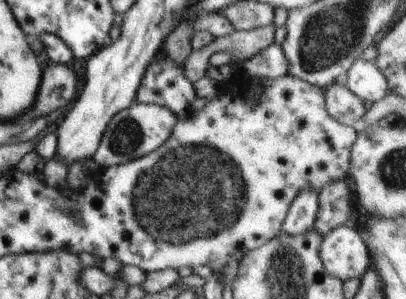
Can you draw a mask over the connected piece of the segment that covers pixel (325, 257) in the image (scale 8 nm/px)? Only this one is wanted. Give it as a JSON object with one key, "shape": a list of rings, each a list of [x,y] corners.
{"shape":[[[351,223],[340,226],[323,236],[319,256],[328,274],[340,278],[342,283],[352,278],[361,278],[371,265],[365,237]]]}

